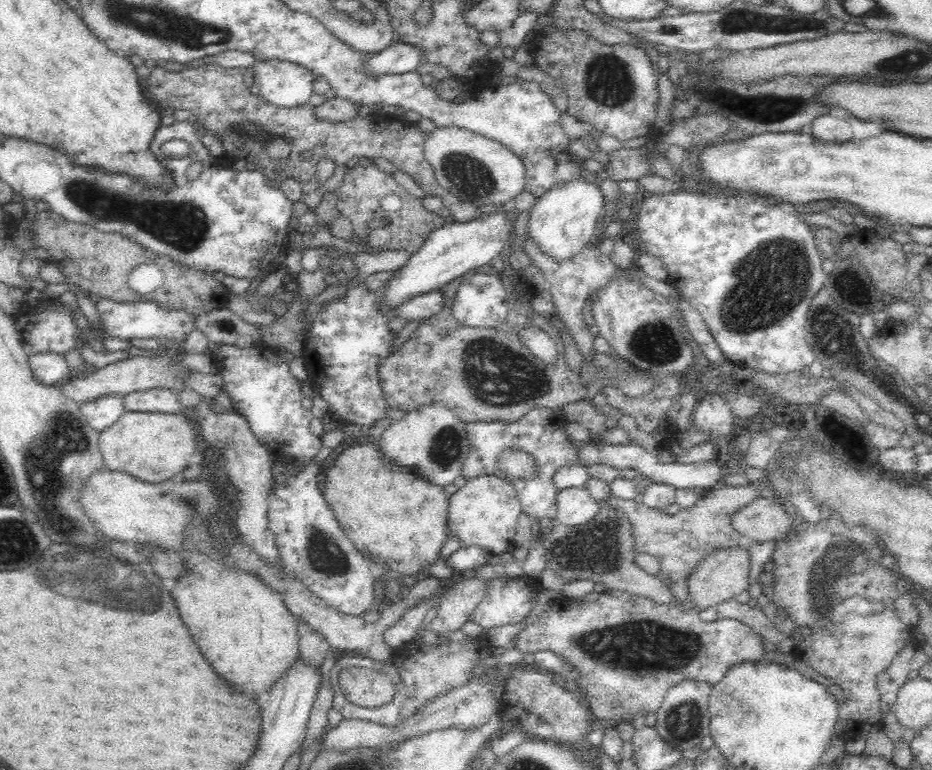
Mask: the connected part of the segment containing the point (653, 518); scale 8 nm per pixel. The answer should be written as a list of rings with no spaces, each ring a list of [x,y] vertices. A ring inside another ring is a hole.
[[[770,478],[764,484],[750,482],[748,486],[726,486],[722,490],[706,492],[692,508],[684,508],[684,510],[680,508],[680,512],[674,516],[664,514],[664,510],[658,510],[658,508],[648,508],[642,500],[620,500],[610,496],[604,502],[604,506],[614,506],[624,510],[632,522],[636,550],[656,556],[662,578],[674,584],[684,584],[690,578],[690,574],[698,568],[698,564],[706,556],[710,556],[710,552],[722,550],[722,548],[724,550],[736,548],[744,542],[744,538],[734,530],[732,516],[740,512],[742,508],[746,508],[748,504],[752,504],[758,496],[766,496],[768,484],[770,484]]]

